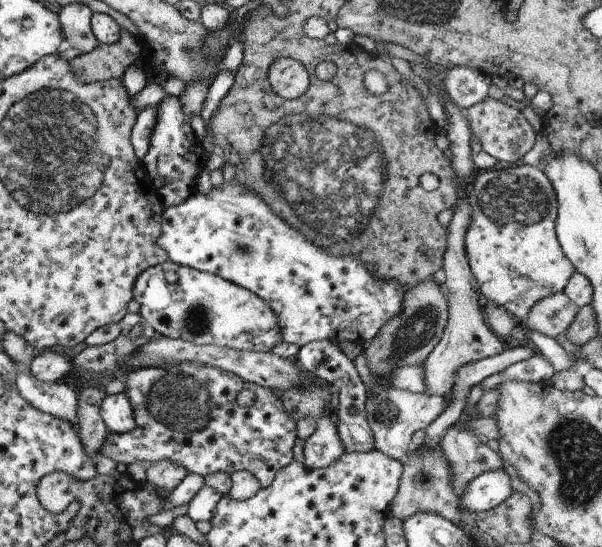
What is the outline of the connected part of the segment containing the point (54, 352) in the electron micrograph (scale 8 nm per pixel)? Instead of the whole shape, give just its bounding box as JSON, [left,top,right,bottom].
[29,348,73,382]

